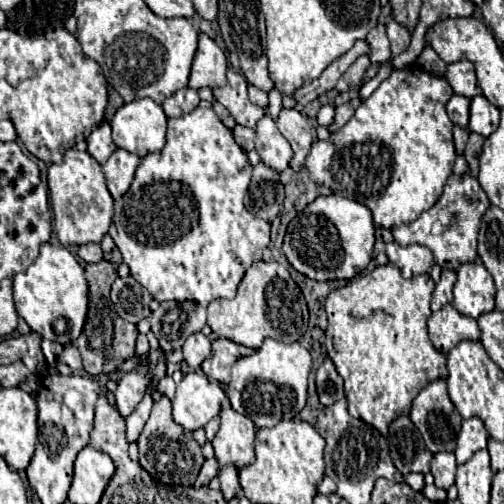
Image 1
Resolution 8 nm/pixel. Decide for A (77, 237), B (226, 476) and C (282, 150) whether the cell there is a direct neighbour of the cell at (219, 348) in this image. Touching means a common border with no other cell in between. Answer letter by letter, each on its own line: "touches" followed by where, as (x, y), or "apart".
A: apart
B: apart
C: apart

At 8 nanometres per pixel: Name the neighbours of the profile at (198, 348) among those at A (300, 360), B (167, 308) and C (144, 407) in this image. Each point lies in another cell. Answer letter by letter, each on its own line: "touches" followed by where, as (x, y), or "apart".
A: apart
B: touches (187, 338)
C: apart

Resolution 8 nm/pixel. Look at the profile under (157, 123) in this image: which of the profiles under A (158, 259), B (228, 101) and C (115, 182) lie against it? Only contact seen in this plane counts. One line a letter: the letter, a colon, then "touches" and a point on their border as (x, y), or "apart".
A: touches (163, 145)
B: apart
C: touches (129, 151)

